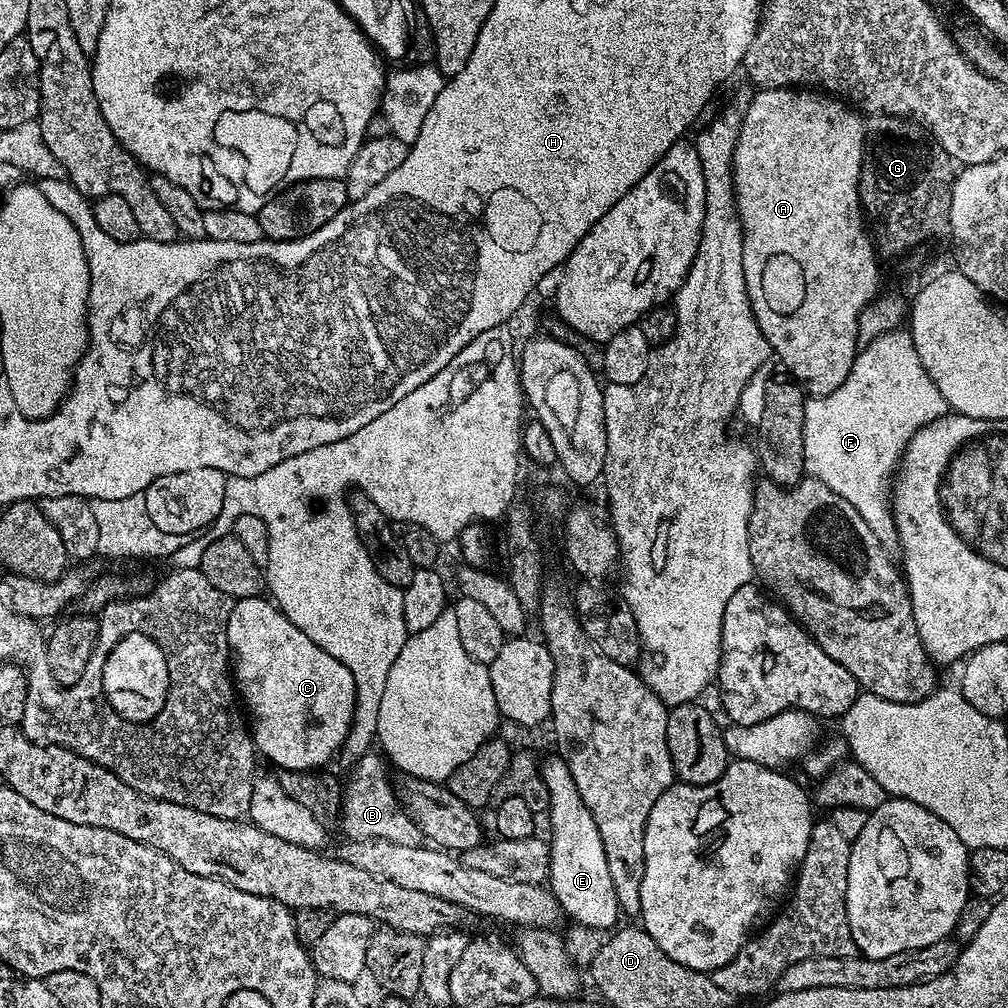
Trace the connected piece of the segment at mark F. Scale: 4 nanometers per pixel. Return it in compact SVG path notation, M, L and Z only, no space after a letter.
M897 330L882 334L857 351L850 374L846 374L846 382L842 382L834 394L805 399L804 467L807 475L830 486L838 498L846 498L846 502L850 502L850 506L862 514L866 526L874 530L880 543L891 545L896 540L896 526L890 515L884 483L887 480L889 483L890 477L897 471L900 458L916 431L948 411L948 404L938 386L934 386L930 374L926 374L926 366L922 366L922 358L918 358L918 350L914 350L911 331Z

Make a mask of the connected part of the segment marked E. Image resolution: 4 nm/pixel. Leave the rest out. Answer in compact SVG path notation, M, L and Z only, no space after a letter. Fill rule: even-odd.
M559 758L544 760L542 775L546 782L546 790L550 794L550 802L546 819L552 827L550 835L550 874L546 884L560 904L565 917L577 920L584 928L617 927L622 913L618 906L618 898L614 894L614 882L610 879L610 870L606 867L606 850L602 850L602 834L598 834L598 826L594 826L594 818L590 810L586 810L586 802L582 802L582 794L578 794L578 786L574 786L574 778L570 778L570 770L566 762Z

